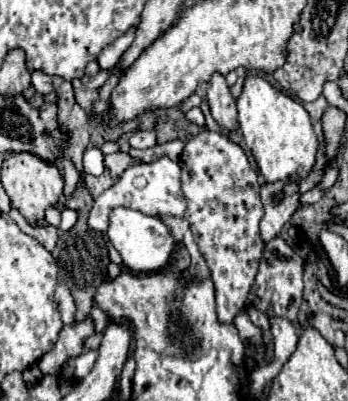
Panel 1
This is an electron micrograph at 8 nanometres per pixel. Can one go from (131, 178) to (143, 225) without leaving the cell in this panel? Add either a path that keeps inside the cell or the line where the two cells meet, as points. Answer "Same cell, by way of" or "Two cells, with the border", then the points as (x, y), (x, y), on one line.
Two cells, with the border (106, 233), (109, 227), (110, 213), (112, 212), (113, 208), (119, 206), (129, 207), (130, 209), (141, 211), (146, 215), (158, 216)

